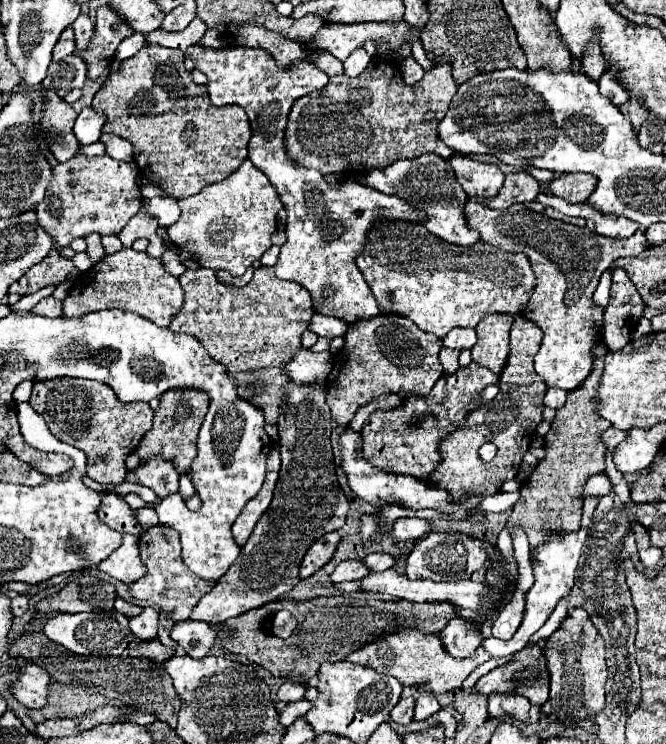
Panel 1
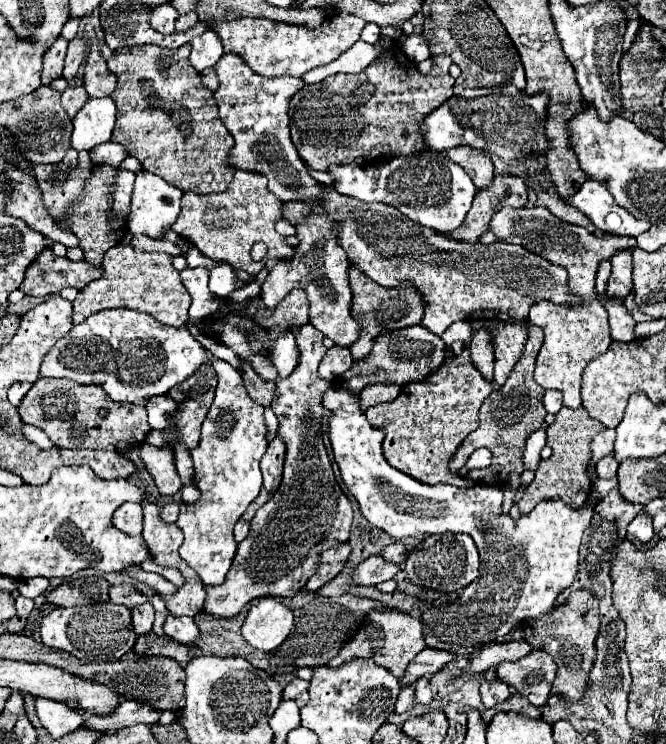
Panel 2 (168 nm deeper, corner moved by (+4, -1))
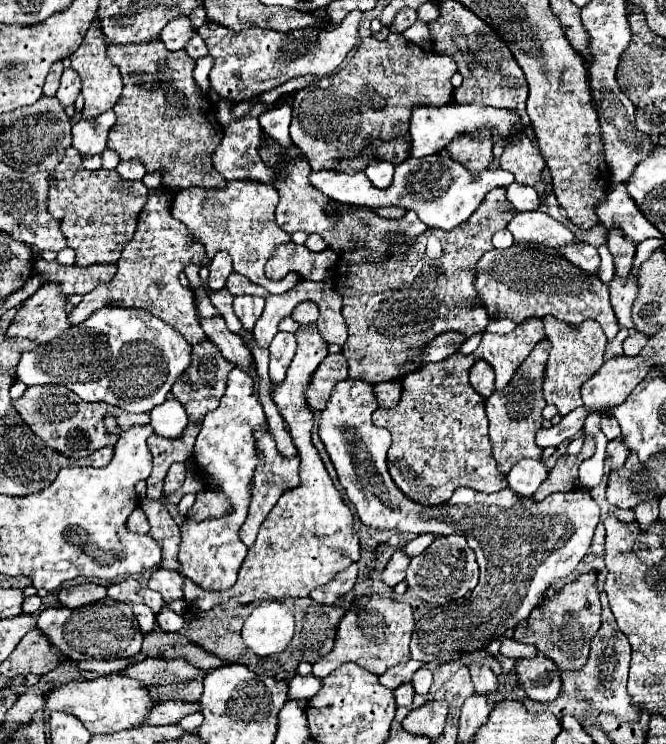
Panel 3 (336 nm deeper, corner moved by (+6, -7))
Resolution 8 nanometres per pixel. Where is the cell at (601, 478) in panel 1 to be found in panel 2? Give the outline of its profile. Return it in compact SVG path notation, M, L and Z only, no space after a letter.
M607 456L597 462L597 478L613 479L617 474L617 468L619 468L617 460L613 456Z

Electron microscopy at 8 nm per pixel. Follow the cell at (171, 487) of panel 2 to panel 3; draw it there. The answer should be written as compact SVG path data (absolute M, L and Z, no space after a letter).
M173 464L169 468L169 472L167 472L167 476L165 476L165 488L163 488L163 492L165 494L175 492L177 488L181 488L183 480L185 480L185 464Z

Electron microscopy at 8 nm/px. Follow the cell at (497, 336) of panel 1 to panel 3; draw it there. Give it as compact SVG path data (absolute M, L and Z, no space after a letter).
M477 360L471 368L471 386L483 398L489 398L495 392L495 372L485 360Z

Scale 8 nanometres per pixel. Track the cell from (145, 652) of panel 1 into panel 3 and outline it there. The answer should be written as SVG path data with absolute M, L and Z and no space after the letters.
M153 630L145 636L141 654L145 658L167 658L167 660L185 658L187 662L191 662L207 672L225 664L225 660L201 650L201 646L193 644L187 636L183 636L179 632L167 634L163 630Z

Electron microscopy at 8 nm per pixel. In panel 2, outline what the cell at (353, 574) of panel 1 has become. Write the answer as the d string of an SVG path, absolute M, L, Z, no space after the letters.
M371 556L353 568L349 578L359 586L375 586L379 582L391 580L399 570L401 568L397 564L385 562L381 556Z

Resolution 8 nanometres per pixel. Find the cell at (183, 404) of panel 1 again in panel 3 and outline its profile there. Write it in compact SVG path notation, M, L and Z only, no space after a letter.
M211 340L191 346L191 364L175 380L175 386L171 388L173 396L183 404L183 408L189 416L189 422L201 422L209 410L215 410L219 406L219 400L227 388L227 376L233 368L235 368L235 364L227 362L223 358L223 354L219 352L219 348Z

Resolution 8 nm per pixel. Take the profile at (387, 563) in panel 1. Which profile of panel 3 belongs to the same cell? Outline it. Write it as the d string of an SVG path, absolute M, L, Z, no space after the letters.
M419 534L415 540L411 540L407 546L403 546L403 552L411 554L411 558L413 558L413 556L421 554L433 540L435 540L435 534Z

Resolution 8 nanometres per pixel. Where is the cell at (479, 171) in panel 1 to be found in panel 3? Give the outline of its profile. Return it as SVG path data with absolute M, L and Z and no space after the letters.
M479 134L479 138L471 138L471 136L455 138L455 142L447 146L447 150L451 152L451 158L461 162L473 174L479 174L489 168L493 160L491 148L493 148L491 134Z

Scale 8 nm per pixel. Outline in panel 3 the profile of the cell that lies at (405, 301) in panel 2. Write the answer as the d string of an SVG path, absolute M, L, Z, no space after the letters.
M505 188L491 190L481 206L471 214L463 226L455 230L427 230L419 234L411 244L403 238L393 240L393 252L385 256L365 256L357 252L347 252L339 256L335 272L335 288L343 296L343 316L349 326L349 338L343 344L343 356L349 362L349 378L363 378L371 384L381 384L387 380L401 380L405 374L415 372L421 366L423 348L443 332L461 332L473 336L485 332L489 318L485 306L475 304L475 262L493 248L491 236L497 230L503 230L515 212L511 210Z

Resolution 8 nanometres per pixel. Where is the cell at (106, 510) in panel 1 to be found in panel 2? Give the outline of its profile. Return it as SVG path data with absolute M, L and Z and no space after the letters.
M121 504L113 514L113 524L129 536L141 536L143 528L143 510L141 504Z

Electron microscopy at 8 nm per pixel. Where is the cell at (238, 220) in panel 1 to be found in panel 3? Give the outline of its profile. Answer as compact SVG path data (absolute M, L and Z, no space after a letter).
M231 180L219 190L207 190L207 188L179 190L175 194L171 214L195 234L195 240L207 248L209 258L213 258L215 252L225 250L233 258L235 272L267 288L271 294L285 294L299 284L301 280L299 274L291 272L279 282L273 282L263 274L263 268L275 246L291 240L291 236L275 224L277 202L279 202L279 194L269 184L261 184L253 180Z

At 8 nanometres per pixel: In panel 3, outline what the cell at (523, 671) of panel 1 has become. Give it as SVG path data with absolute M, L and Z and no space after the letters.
M545 656L517 660L519 686L531 700L549 702L561 692L561 674L553 660Z

